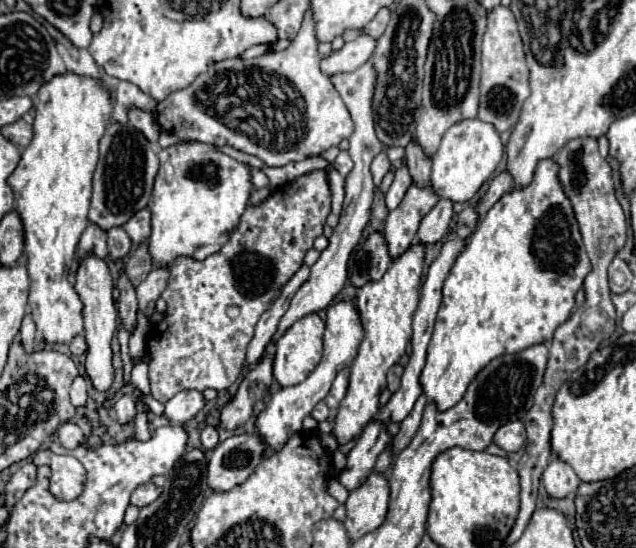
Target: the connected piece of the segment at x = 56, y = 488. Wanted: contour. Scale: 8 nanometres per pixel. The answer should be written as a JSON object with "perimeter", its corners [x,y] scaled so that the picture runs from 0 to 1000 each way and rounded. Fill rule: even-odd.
{"perimeter":[[[61,821],[52,832],[52,843],[58,850],[74,847],[80,854],[80,901],[90,912],[108,916],[131,898],[135,859],[119,836],[83,828],[80,821]]]}

